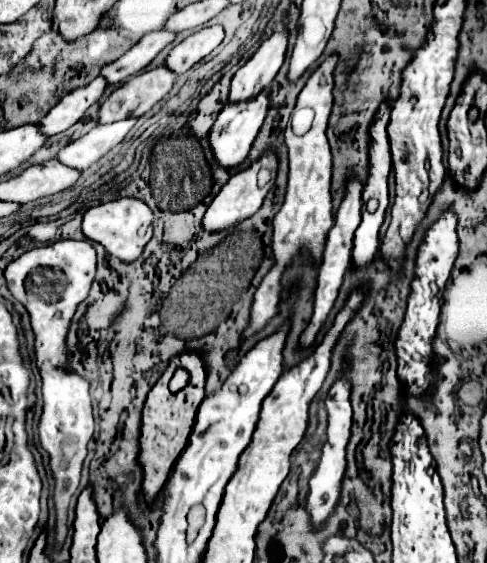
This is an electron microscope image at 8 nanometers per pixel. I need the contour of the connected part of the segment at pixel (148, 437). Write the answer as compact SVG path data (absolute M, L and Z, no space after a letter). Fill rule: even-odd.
M182 352L178 358L170 360L154 388L150 390L144 414L142 414L142 434L140 434L140 464L144 468L144 482L142 482L142 498L150 504L156 494L166 484L172 464L178 460L182 450L186 448L186 440L194 426L194 416L198 412L198 406L204 398L204 384L206 384L206 362L198 352ZM176 368L186 368L190 372L190 382L180 392L170 392L168 382L172 380Z

